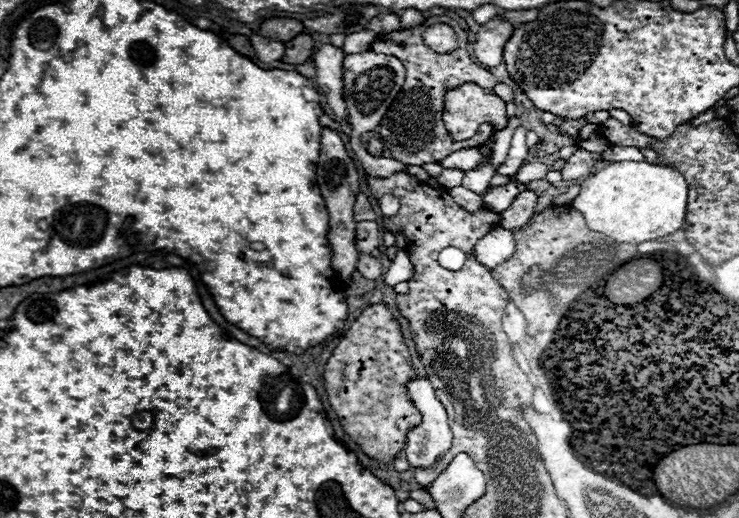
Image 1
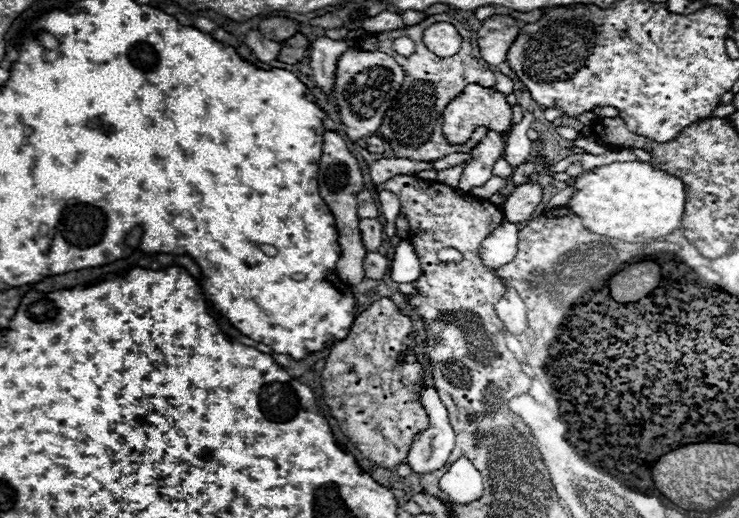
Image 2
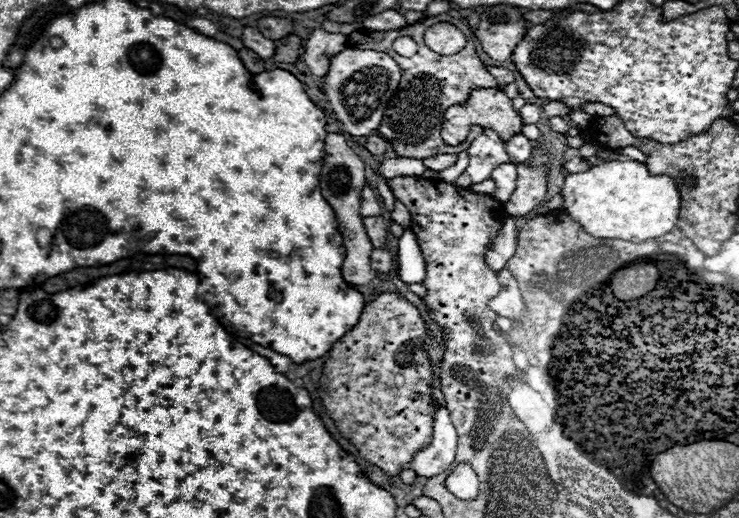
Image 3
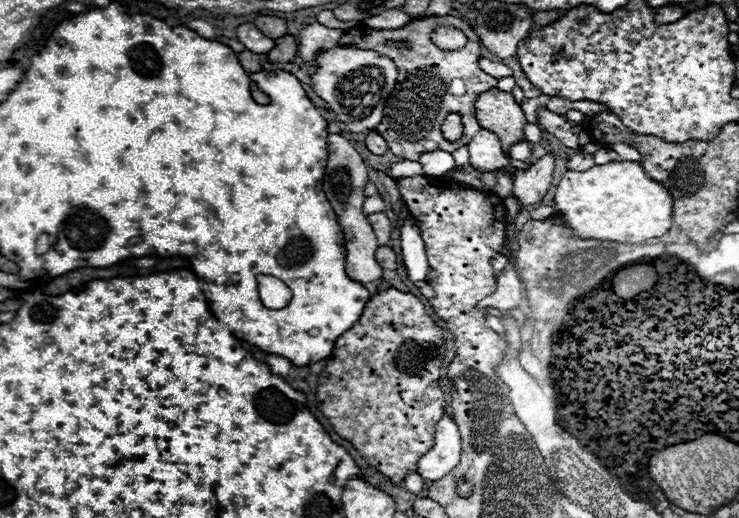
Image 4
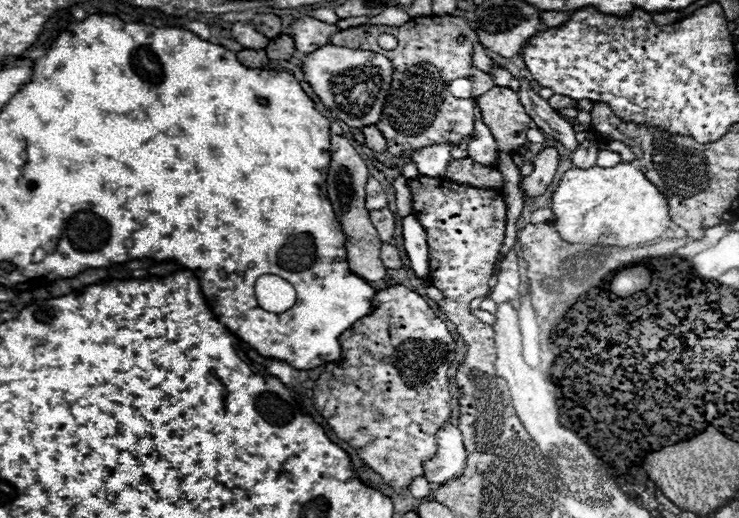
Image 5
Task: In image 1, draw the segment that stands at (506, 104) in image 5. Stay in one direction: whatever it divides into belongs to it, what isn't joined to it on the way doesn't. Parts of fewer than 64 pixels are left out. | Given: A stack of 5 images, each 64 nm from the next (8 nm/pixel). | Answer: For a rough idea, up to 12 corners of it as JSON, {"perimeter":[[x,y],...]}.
{"perimeter":[[478,84],[446,94],[452,140],[472,138],[484,122],[508,124],[506,102]]}

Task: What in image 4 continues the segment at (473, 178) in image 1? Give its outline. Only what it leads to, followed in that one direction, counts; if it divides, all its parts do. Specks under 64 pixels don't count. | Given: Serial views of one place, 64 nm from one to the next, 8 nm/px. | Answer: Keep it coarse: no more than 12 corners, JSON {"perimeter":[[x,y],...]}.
{"perimeter":[[482,128],[468,144],[478,170],[526,169],[506,158],[494,132]]}

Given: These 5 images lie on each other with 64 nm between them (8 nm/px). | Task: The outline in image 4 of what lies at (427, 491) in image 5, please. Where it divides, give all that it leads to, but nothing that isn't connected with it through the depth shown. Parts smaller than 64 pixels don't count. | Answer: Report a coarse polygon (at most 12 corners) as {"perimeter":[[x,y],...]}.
{"perimeter":[[414,472],[404,480],[404,488],[412,494],[422,492],[424,480]]}

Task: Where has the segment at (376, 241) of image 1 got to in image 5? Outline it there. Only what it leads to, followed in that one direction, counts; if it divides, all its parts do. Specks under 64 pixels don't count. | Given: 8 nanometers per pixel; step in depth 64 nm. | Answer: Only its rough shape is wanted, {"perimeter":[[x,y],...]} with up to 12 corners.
{"perimeter":[[386,206],[372,210],[370,218],[382,242],[390,242],[396,226],[394,212]]}

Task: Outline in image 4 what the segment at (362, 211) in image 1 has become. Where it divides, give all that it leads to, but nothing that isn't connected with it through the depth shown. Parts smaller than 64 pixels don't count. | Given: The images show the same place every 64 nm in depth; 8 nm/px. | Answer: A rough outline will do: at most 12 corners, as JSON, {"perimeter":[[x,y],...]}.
{"perimeter":[[374,182],[366,184],[364,212],[384,210],[384,198]]}

